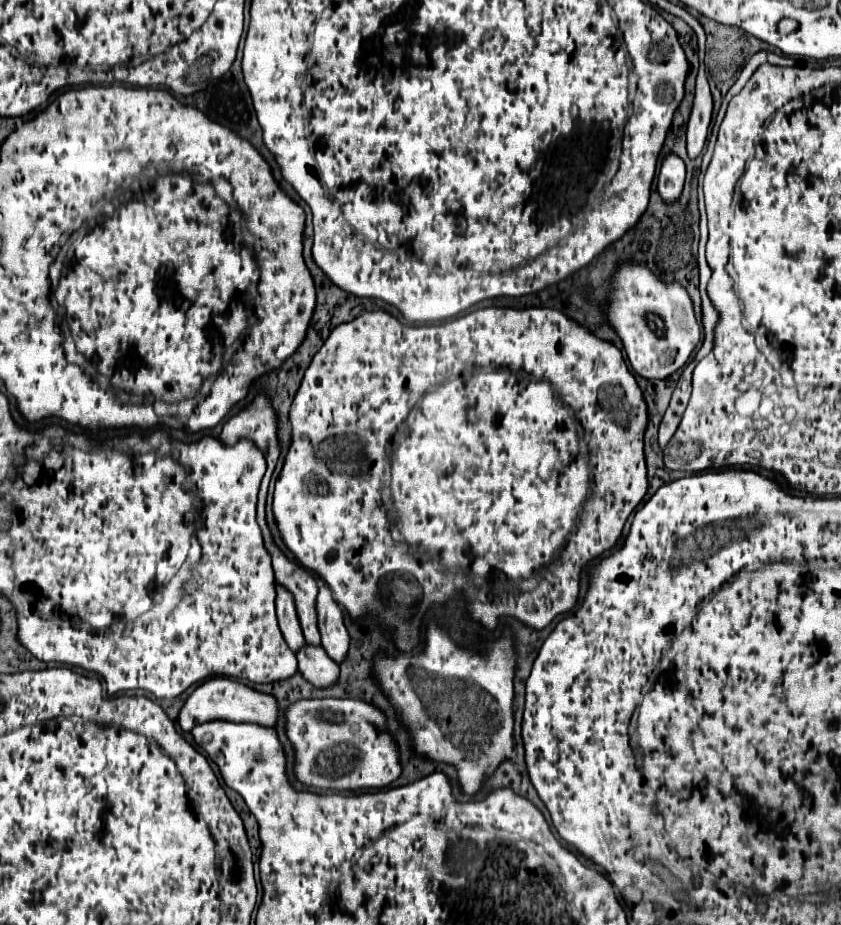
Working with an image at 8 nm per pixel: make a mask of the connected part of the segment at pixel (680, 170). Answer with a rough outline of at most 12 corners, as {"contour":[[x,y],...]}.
{"contour":[[676,154],[662,160],[658,192],[674,202],[684,186],[684,162]]}

